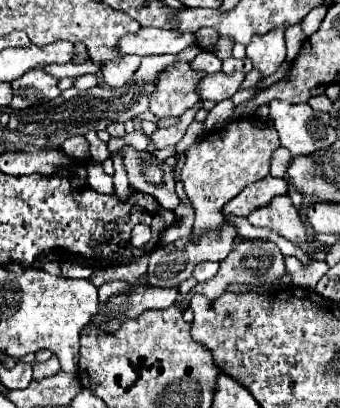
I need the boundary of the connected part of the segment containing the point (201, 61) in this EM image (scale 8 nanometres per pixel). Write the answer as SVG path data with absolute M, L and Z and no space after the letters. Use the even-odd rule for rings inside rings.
M202 52L198 54L194 60L192 60L192 68L198 68L198 70L204 70L204 72L218 72L222 70L222 60L212 54L212 52Z

